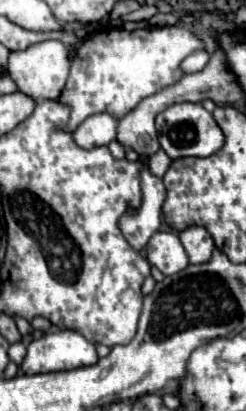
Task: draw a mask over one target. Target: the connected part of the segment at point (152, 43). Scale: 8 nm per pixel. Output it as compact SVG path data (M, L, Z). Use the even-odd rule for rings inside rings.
M152 26L134 32L110 28L86 38L76 50L76 56L72 56L68 84L60 94L60 100L72 106L68 128L74 130L90 114L100 112L112 112L120 120L142 98L176 84L184 76L180 72L180 60L196 50L202 50L202 42L186 26Z

